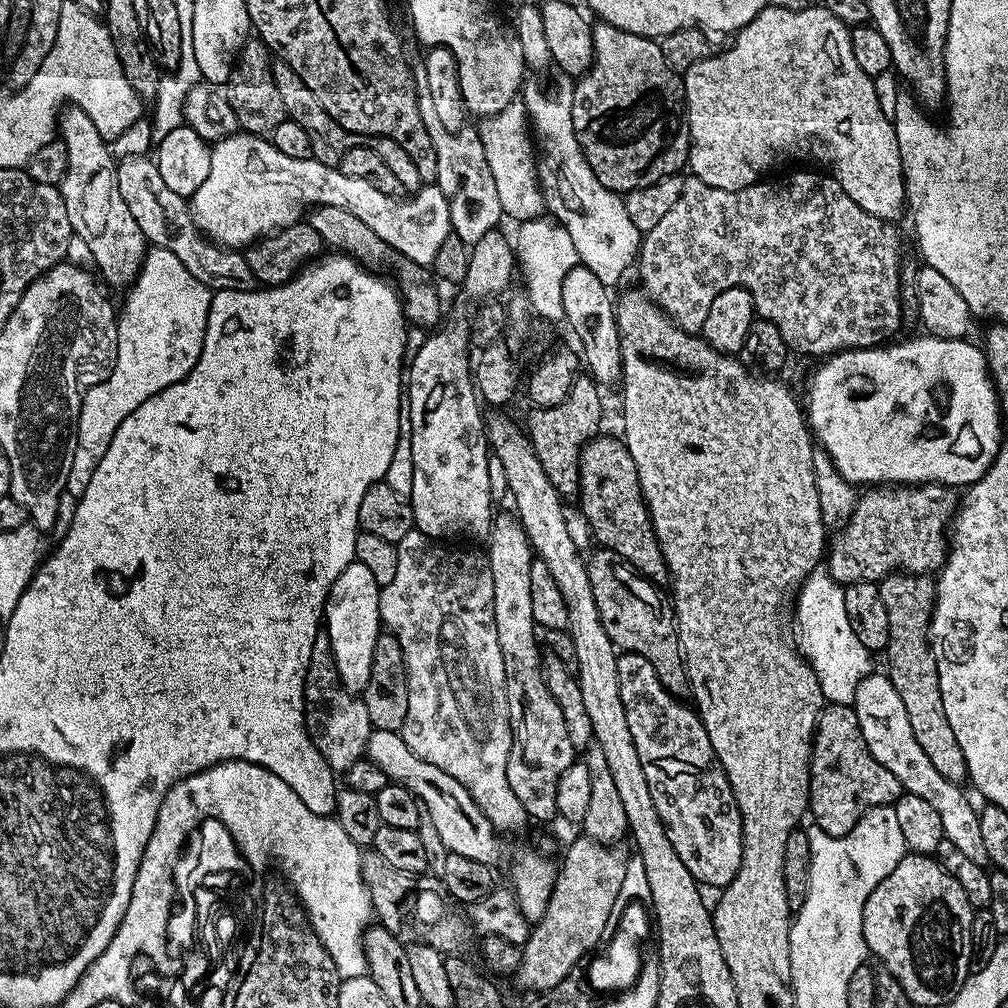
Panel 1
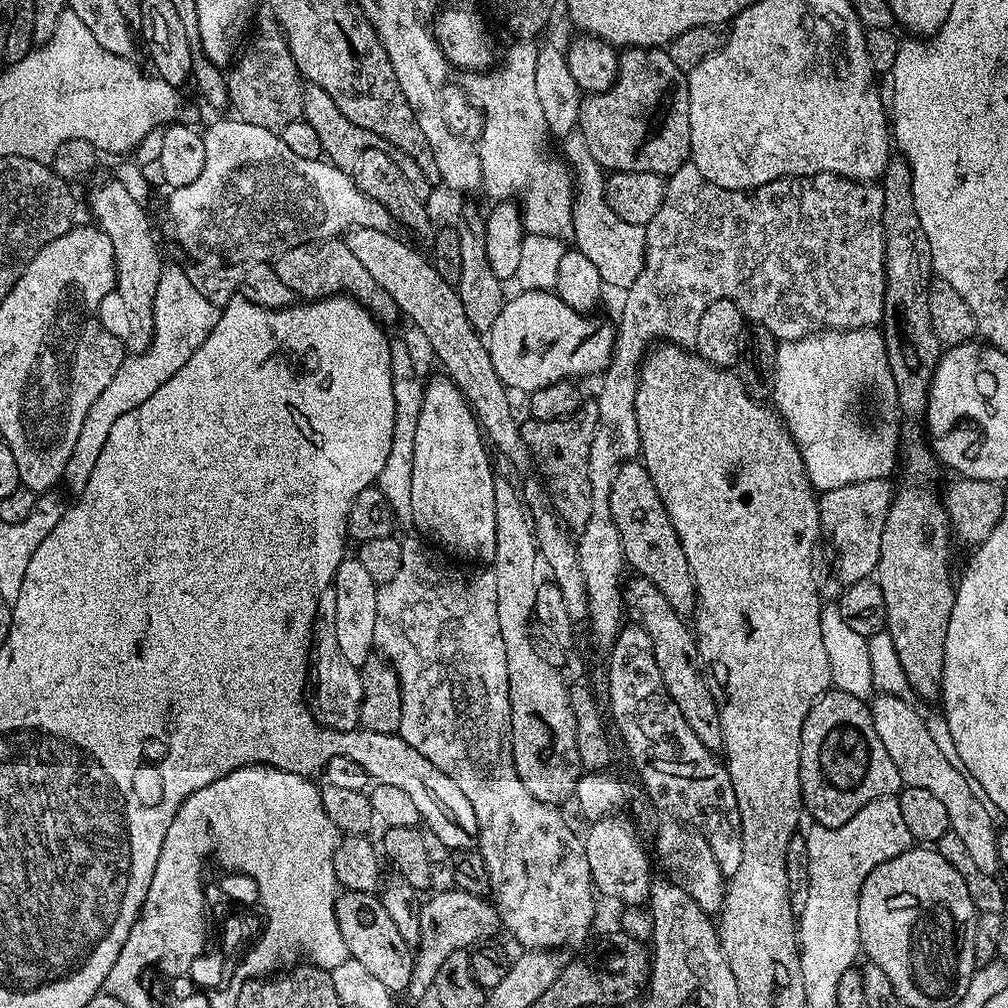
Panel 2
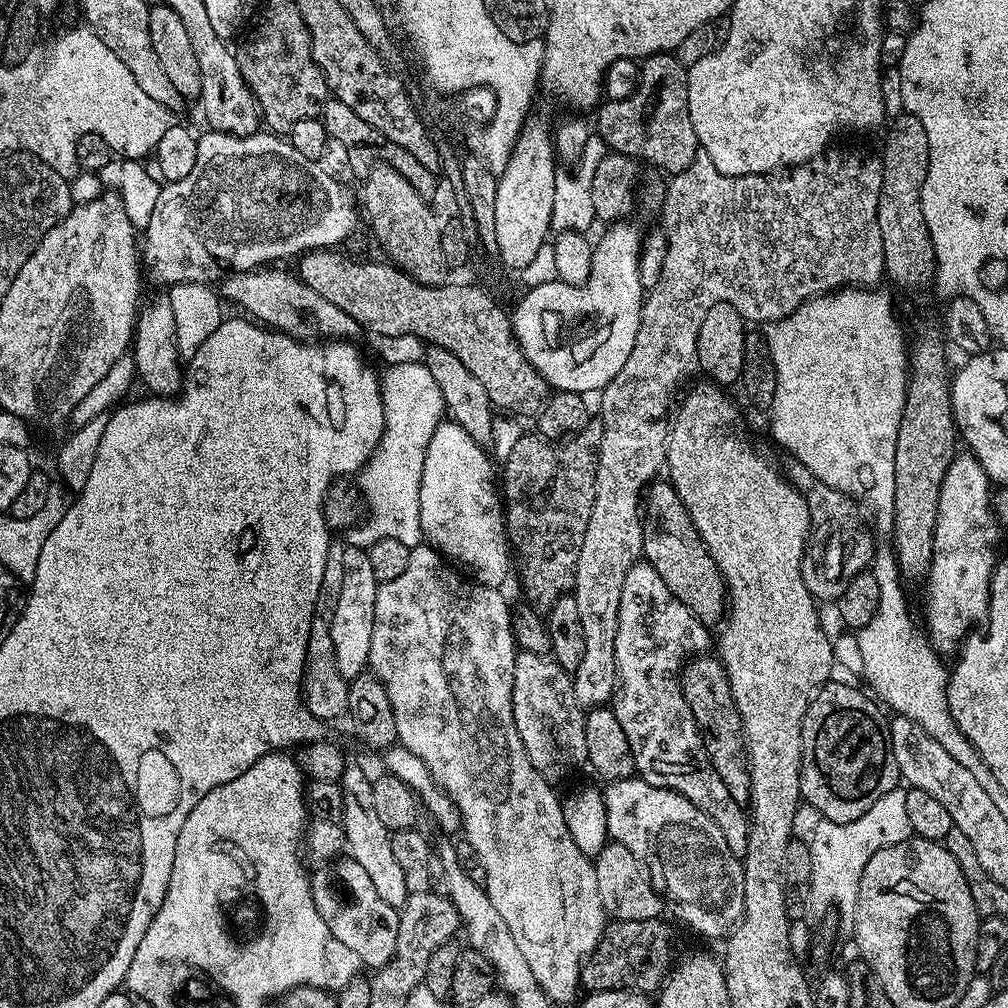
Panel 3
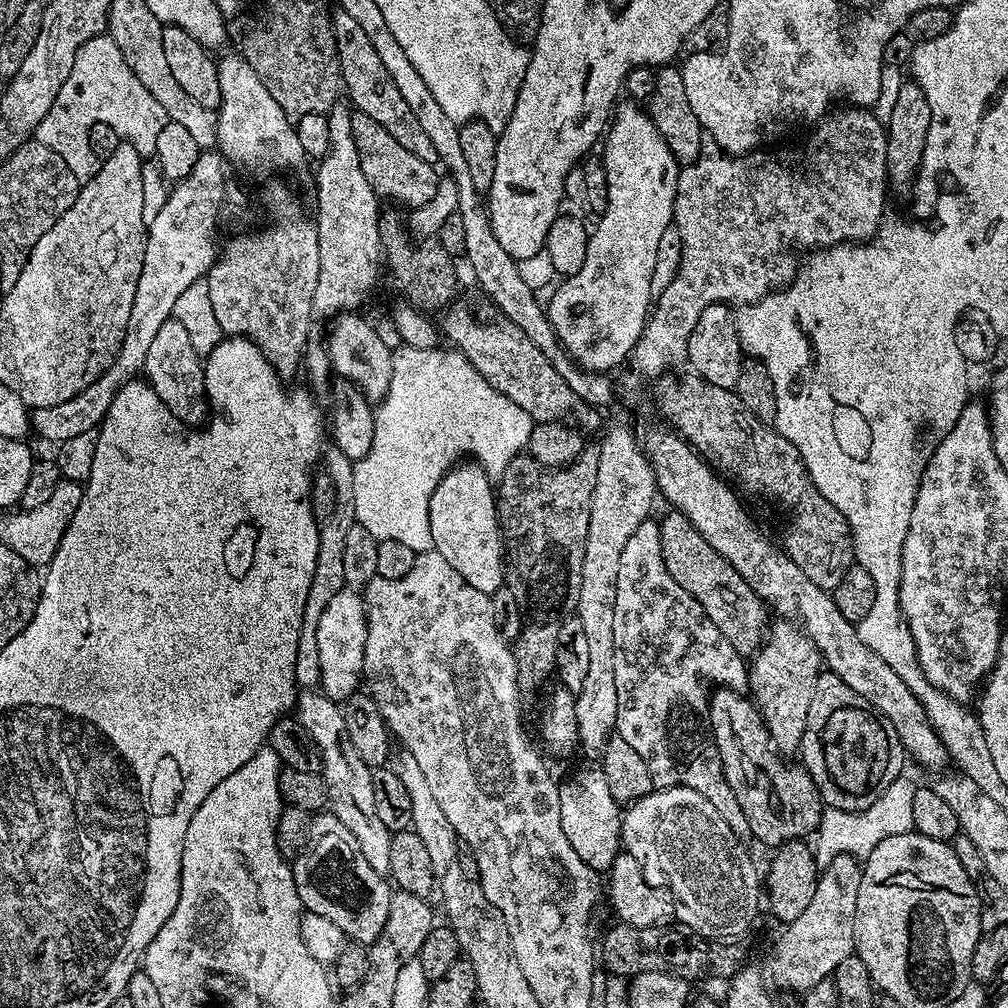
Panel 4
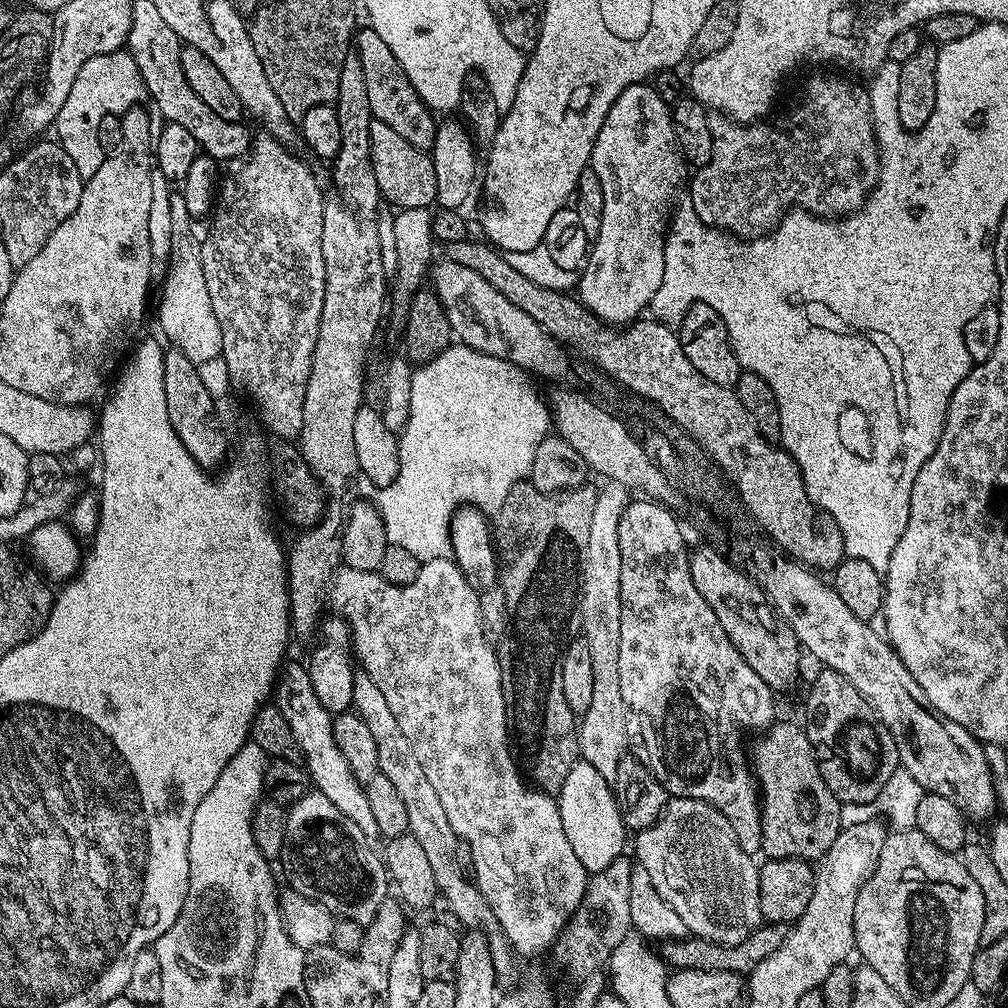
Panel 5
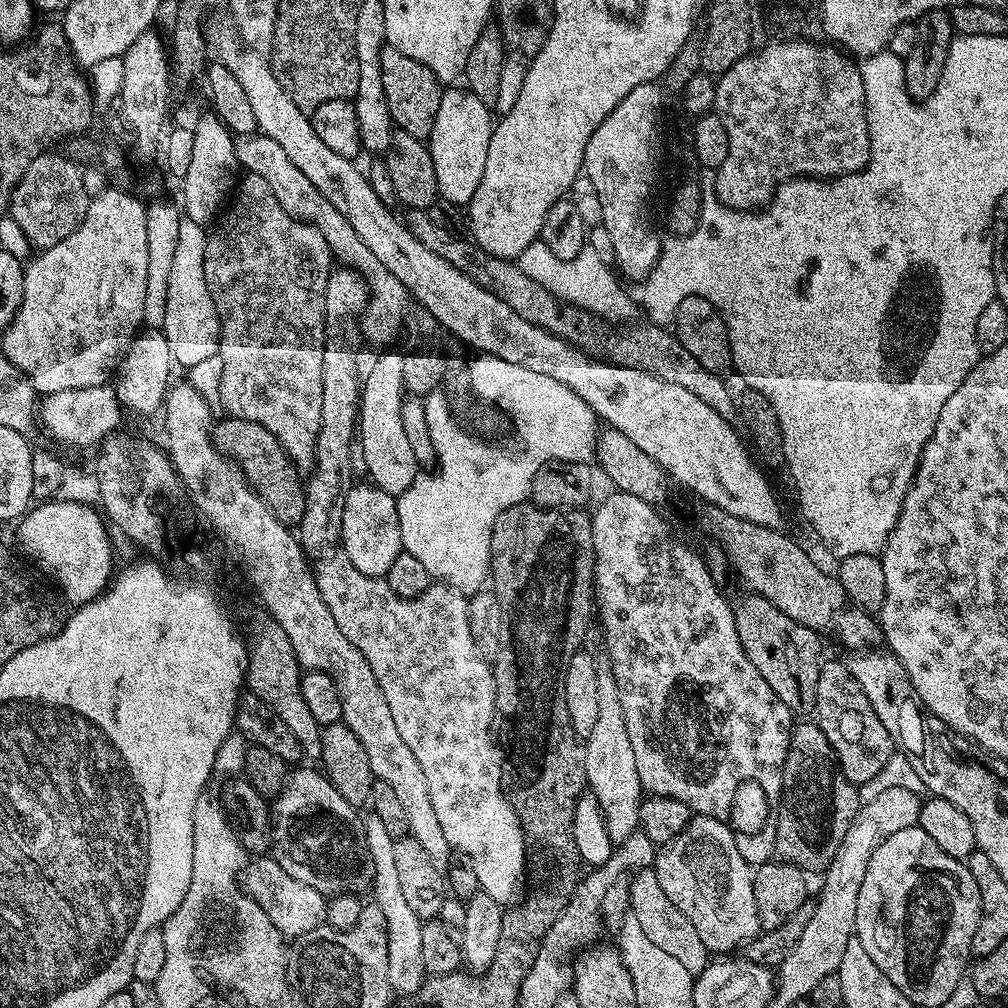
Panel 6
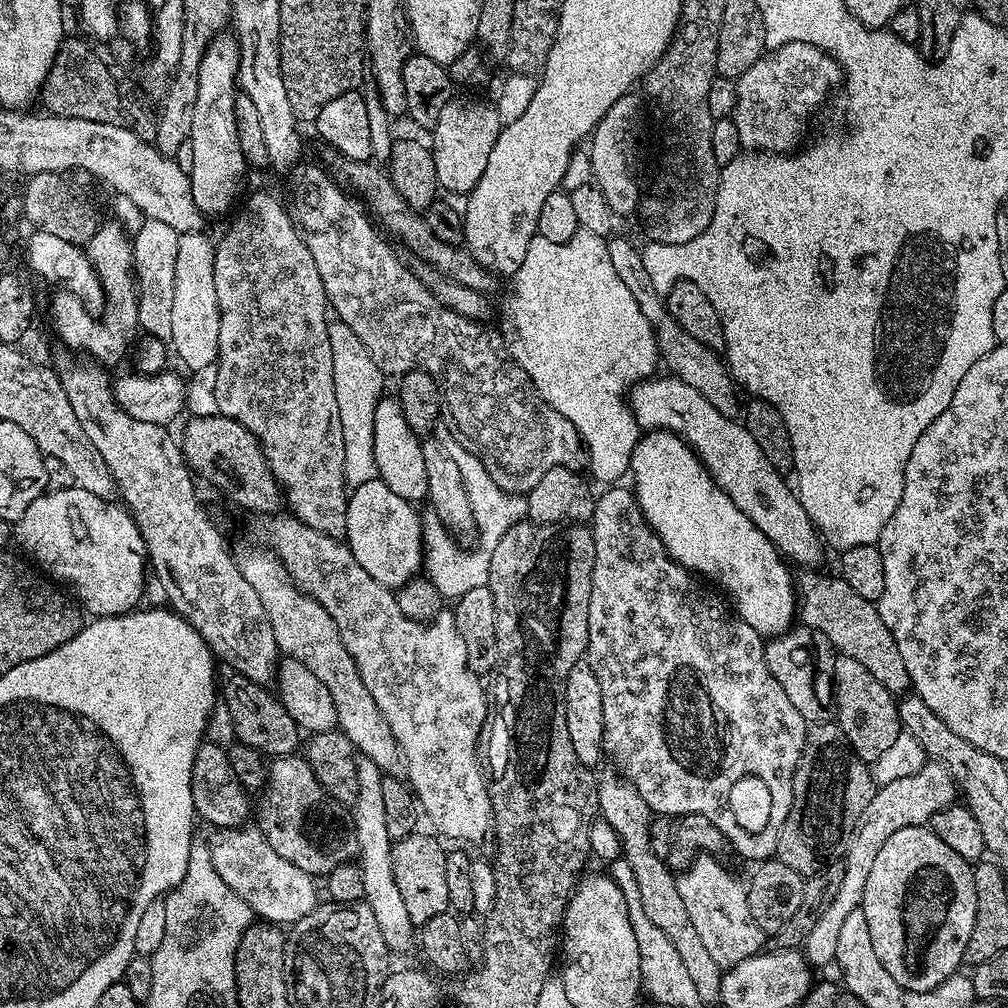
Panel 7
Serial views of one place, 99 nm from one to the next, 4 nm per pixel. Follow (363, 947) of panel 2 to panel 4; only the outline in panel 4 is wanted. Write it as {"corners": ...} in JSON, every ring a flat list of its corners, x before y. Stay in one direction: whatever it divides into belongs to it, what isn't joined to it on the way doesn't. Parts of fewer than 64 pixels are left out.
{"corners":[[321,811,309,819,306,847,291,865,298,898,307,911,330,918,349,941,357,944,370,946,378,934,382,934,386,914,390,914,393,889,389,881,366,862,362,850,358,850,358,842,354,842,354,834,350,834,331,811]]}

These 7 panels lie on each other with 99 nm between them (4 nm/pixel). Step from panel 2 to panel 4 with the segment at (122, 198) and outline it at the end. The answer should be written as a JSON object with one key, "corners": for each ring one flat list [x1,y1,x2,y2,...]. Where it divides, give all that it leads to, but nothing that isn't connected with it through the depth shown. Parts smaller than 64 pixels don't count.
{"corners":[[175,318,162,322,158,335,152,339,150,350,146,354,143,375,154,394,162,398,166,410,170,410,176,420,189,426,205,423,210,405,204,392,204,366,202,358,194,350,194,342,190,342,190,334,186,334,186,329,182,327,182,322]]}

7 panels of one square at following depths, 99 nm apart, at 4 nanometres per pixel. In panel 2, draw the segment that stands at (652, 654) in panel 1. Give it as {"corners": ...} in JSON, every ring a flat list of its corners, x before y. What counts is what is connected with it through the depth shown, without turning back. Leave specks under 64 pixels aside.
{"corners":[[635,578,636,580,627,581,626,587,622,592,622,599,632,612,637,616,639,627,652,640,652,653,654,654,654,662,658,662,658,670,664,679,666,690,673,698,679,697,679,692,688,692,682,699,685,716,695,717,695,712,700,712,704,708,704,700,700,696,695,696,692,692,700,692,704,688,704,684,700,680,692,680,692,660,694,664,694,656,691,651,684,652,684,648,688,650,695,649,696,638,691,627,684,625,685,617,681,613,676,612,670,606,670,602,666,602,666,598,662,598,662,594,658,590,658,586,654,586,650,581,643,578]]}

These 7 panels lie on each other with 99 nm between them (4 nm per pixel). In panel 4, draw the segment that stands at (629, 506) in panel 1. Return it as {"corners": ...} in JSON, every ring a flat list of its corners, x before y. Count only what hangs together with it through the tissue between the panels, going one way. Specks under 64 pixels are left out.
{"corners":[[669,511,665,520,659,521,660,537,662,538,662,558,666,562,666,570,670,570,670,578,682,586,698,601,702,610,722,630,726,639,736,647,741,656,748,658,759,649,766,639,766,633,770,627,769,609,766,607,760,595,749,586,746,578,694,530,690,518,686,518,681,512]]}

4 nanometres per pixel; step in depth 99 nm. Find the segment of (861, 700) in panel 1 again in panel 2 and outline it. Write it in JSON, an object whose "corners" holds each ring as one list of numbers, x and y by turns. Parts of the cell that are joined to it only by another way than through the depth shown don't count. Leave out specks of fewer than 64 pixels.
{"corners":[[883,694,877,695,871,701,874,730,878,730,878,738,882,738,886,754,894,761,894,766,898,766,900,779,907,787,922,786,942,801,946,806,946,814,950,814,952,823,950,831,958,834,958,838,962,838,972,861,981,870,995,873,998,868,996,863,998,827,996,828,995,822,992,821,993,813,989,805,978,795,973,781,957,765,952,764,950,758,942,754,942,750,938,750,938,742,930,738,925,717,923,715,920,717,906,701,904,696]]}

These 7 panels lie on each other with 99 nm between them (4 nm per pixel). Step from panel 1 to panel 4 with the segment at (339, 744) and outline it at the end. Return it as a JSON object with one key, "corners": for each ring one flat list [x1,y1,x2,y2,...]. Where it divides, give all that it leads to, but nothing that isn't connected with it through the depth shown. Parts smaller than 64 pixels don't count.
{"corners":[[339,450,325,451,322,456,322,468,336,487,336,505,334,514,329,520,320,524,318,538,318,562,314,562,314,582,310,586,310,594,306,594,306,610,302,614,302,634,296,636,298,659,294,661,294,678,297,685,304,690,316,690,320,687,322,665,318,659,318,626,325,619,324,611,332,608,338,590,344,586,343,557,346,551,346,534,356,522,354,514,354,470,353,457]]}

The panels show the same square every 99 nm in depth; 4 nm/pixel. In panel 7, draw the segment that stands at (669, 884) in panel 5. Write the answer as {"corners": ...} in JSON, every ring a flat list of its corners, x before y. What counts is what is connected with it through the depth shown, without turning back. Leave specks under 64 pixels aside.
{"corners":[[712,854,697,856,689,868,676,876,676,885,678,894,682,894,682,902,686,902,686,914,690,914,690,922,694,922,694,930,698,930,710,958,718,962,720,969,727,970,765,951,766,933,762,926,758,926,758,922,754,922,754,914,750,914,745,881,740,881,726,865,719,864,716,859]]}

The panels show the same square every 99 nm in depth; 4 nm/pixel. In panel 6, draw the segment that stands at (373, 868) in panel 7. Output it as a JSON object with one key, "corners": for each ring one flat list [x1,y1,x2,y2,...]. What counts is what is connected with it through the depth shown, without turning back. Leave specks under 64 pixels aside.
{"corners":[[369,813,364,820,366,842,370,847,370,856,374,861,374,878,370,889,373,903,376,903,386,917,387,928,387,980,393,993,417,995,426,979,422,961,422,924,414,910,407,904,407,899,399,884,399,875,395,869,394,840,387,833,383,821,378,815]]}

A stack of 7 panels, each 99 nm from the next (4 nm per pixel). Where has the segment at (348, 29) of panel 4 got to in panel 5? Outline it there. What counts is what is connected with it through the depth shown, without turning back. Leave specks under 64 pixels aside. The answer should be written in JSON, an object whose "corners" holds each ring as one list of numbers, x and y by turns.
{"corners":[[371,26,361,27,354,36,354,51,362,66,362,75,366,84,366,95,369,98,369,110,375,119,386,122,410,146,418,146,418,150,431,153,435,144,438,125,437,117,431,108,422,102,422,98,414,90,414,86,406,78,402,66,398,66,398,58,390,51,390,46,378,38]]}

